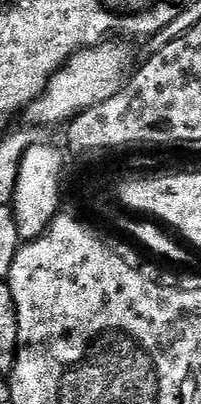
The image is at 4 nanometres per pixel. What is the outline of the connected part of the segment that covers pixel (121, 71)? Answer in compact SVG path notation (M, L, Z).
M106 42L96 44L93 48L81 48L50 78L45 93L30 102L23 113L24 119L29 119L28 123L33 126L65 126L83 110L99 102L107 102L107 98L114 96L124 86L130 71L129 63L132 62L133 56L125 44L128 43Z

